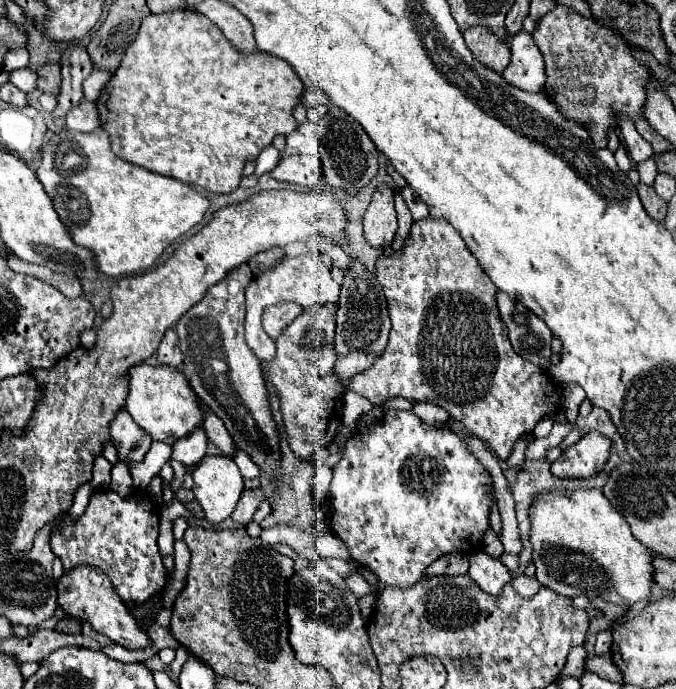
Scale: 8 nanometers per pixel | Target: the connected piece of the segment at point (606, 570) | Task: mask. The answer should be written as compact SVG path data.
M577 489L577 491L547 491L539 493L529 507L531 531L529 541L533 545L533 563L537 567L537 581L565 597L601 597L617 605L635 605L649 601L651 589L651 551L643 547L629 531L627 521L619 515L599 489Z

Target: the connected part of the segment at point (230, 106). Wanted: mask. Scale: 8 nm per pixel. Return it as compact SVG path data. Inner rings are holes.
M177 9L177 11L167 11L167 13L157 13L151 17L145 17L139 29L137 39L131 43L129 51L123 55L121 65L117 67L117 71L113 73L111 81L103 87L99 99L97 99L97 109L99 109L99 121L101 127L109 133L111 139L111 149L117 157L145 167L149 171L179 179L183 183L193 183L199 185L207 191L213 193L231 193L235 187L239 187L241 181L241 173L247 161L255 161L259 157L259 151L263 151L263 147L269 147L275 135L289 135L291 131L297 129L297 121L293 117L293 107L303 99L303 83L297 77L297 73L293 71L293 67L273 55L267 55L263 51L253 51L253 53L241 53L237 51L237 47L233 47L225 35L219 31L219 27L215 23L211 23L205 15L193 11L193 9Z

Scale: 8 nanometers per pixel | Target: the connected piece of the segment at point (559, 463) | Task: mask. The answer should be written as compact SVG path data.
M597 431L585 433L575 445L561 453L561 457L551 465L551 471L563 479L591 477L607 463L609 449L611 441L605 435Z

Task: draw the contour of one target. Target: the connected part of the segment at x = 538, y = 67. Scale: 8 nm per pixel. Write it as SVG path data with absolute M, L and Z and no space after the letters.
M519 31L511 39L511 63L501 75L523 91L541 91L545 87L543 55L527 31Z

